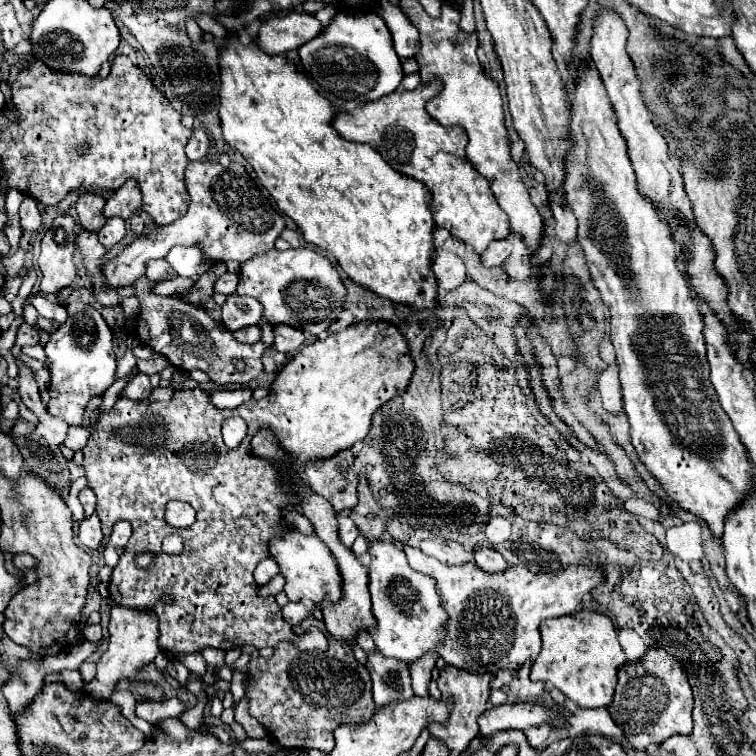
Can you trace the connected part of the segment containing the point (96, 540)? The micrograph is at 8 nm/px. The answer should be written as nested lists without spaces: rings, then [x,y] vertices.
[[[96,513],[82,519],[80,529],[78,529],[78,541],[84,547],[100,547],[102,531],[100,531],[100,519],[98,519]]]

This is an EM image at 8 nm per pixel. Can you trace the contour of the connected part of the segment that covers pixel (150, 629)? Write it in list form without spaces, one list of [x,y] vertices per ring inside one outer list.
[[[114,605],[108,631],[110,631],[108,651],[98,661],[96,677],[90,683],[86,683],[88,695],[96,701],[108,701],[112,695],[112,689],[116,689],[118,681],[122,681],[122,679],[136,681],[138,673],[148,663],[152,663],[154,657],[160,653],[160,649],[158,649],[158,621],[156,621],[156,615],[150,611],[136,611],[136,609]]]

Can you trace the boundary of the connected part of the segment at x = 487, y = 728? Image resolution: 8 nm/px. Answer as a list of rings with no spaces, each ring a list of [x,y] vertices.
[[[506,703],[484,711],[478,719],[480,735],[488,737],[500,729],[526,729],[530,725],[554,723],[556,713],[540,703]]]

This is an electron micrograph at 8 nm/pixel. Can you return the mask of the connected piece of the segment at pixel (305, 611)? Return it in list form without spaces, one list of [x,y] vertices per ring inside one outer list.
[[[298,601],[298,603],[288,603],[286,607],[282,607],[282,613],[290,625],[300,625],[304,619],[312,617],[314,609],[316,605],[312,601]]]

